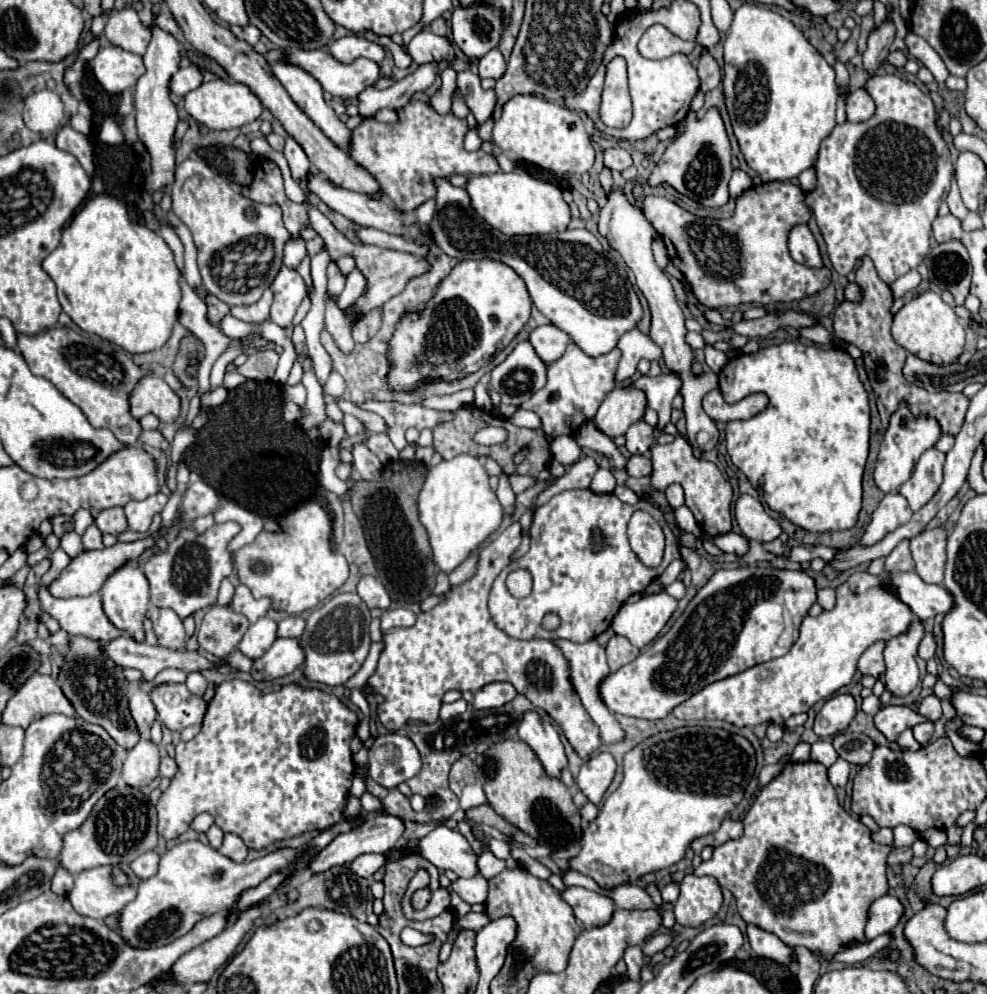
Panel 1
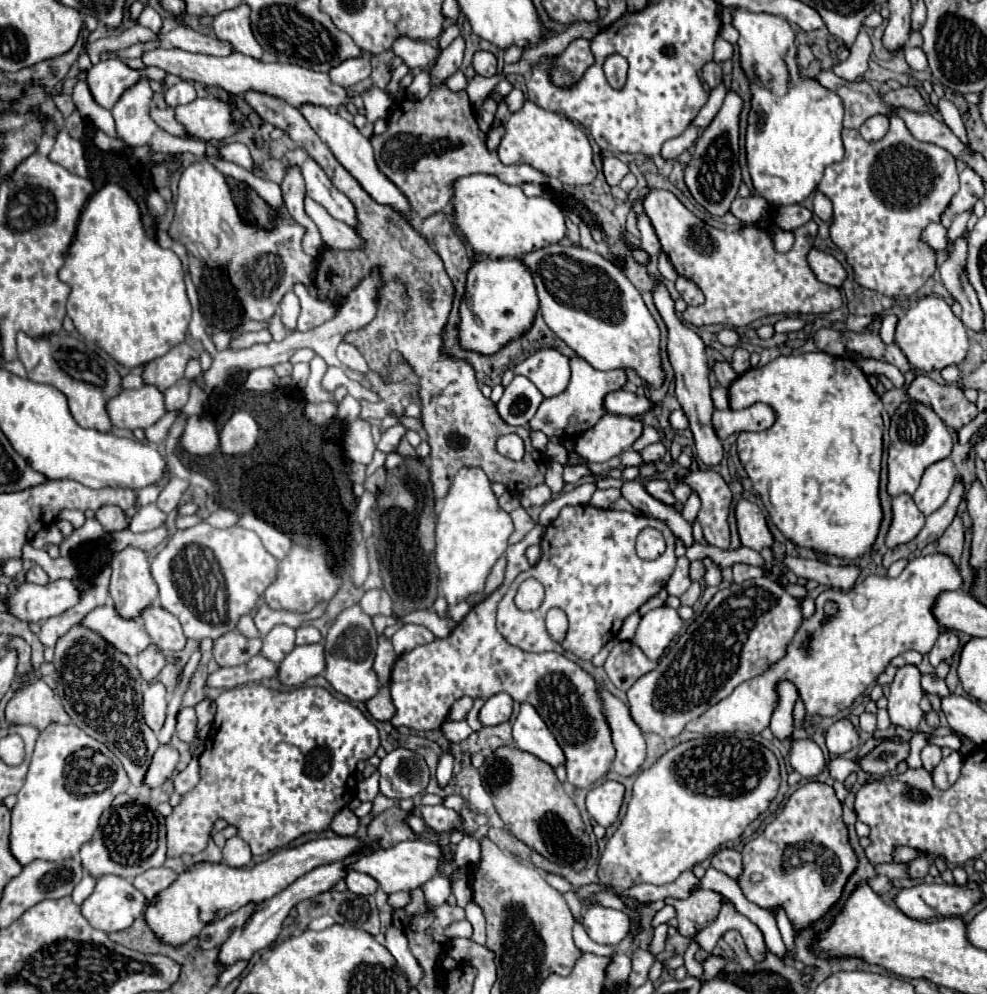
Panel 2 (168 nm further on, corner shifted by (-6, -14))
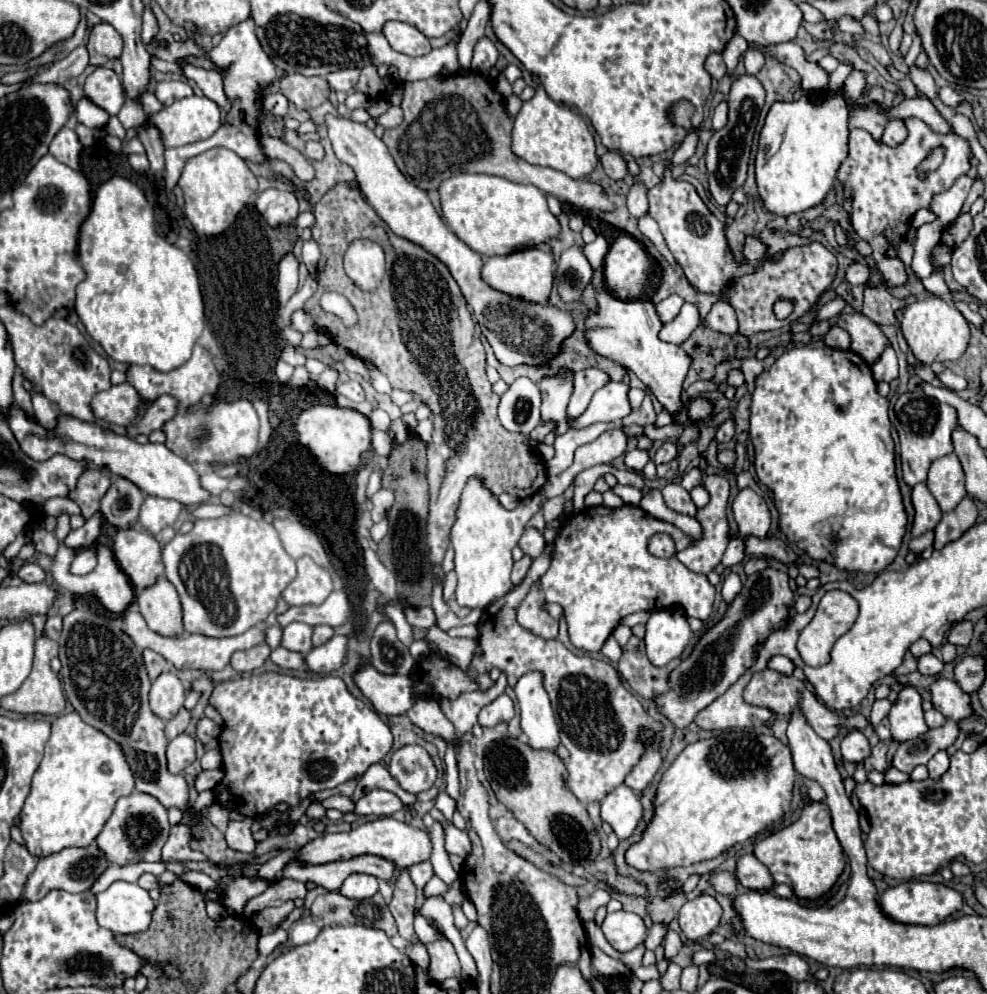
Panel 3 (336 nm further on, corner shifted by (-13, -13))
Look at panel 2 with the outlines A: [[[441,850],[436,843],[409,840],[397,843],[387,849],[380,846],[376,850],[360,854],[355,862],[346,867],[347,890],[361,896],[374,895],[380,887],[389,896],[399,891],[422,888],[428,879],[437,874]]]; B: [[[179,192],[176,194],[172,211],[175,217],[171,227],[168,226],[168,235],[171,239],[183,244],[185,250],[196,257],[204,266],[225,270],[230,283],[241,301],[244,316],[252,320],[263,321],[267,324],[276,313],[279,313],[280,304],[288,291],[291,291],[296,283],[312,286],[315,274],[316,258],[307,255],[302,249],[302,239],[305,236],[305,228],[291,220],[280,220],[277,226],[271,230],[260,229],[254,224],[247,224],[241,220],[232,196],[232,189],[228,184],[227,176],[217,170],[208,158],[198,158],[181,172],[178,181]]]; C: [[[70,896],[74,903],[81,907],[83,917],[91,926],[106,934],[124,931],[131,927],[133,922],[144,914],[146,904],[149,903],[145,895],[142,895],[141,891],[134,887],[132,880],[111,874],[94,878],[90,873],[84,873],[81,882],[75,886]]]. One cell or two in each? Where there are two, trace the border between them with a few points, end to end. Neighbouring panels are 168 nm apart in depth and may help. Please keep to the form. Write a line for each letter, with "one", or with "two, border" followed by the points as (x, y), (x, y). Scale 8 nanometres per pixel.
A: two, border (347, 872), (350, 869), (365, 872), (380, 886)
B: one
C: two, border (98, 878), (92, 892), (79, 905)

